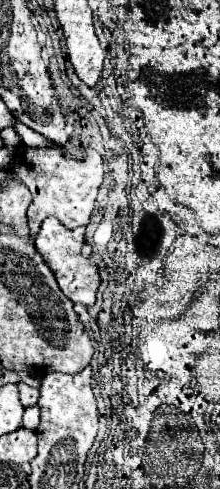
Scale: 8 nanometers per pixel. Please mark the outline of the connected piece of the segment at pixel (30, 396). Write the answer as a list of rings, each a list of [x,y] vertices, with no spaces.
[[[18,383],[20,389],[20,401],[24,407],[34,407],[38,401],[38,389],[30,389],[26,383]]]

